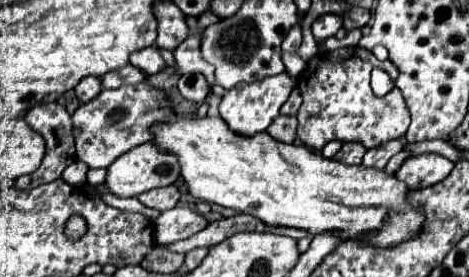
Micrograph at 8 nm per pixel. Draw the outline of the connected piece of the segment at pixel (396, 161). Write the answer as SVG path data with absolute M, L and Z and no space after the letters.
M404 150L394 155L385 167L386 173L394 174L399 169L399 167L403 164L403 162L410 156L411 155Z

